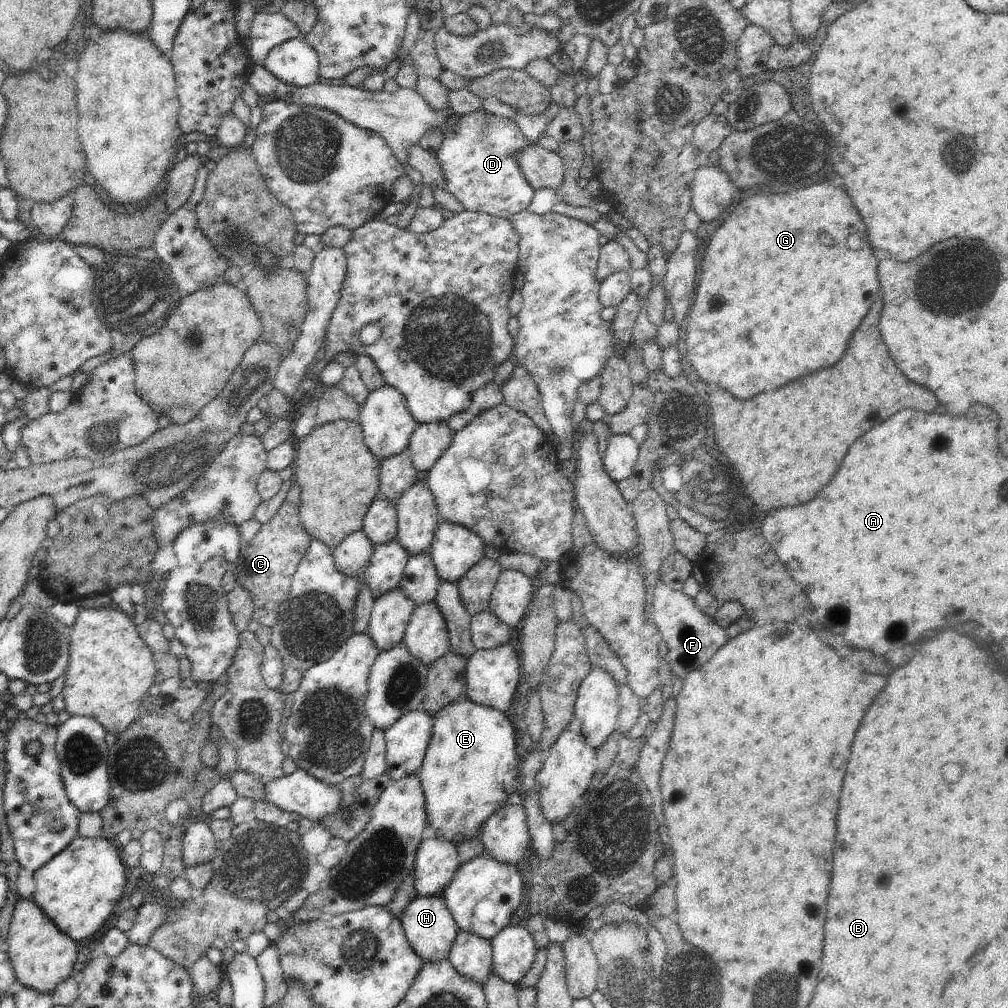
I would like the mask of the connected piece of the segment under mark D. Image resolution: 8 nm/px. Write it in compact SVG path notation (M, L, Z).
M483 107L462 115L451 131L446 131L444 139L436 150L430 150L436 155L443 172L443 189L450 192L466 211L481 212L505 219L511 219L516 213L528 208L535 190L526 180L521 166L519 165L519 154L530 142L518 129L518 124L510 118L497 116L486 112Z

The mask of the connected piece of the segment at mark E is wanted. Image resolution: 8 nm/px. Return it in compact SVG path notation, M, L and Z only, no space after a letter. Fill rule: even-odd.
M466 697L439 710L433 721L433 733L416 775L424 791L428 826L436 830L436 839L455 841L457 845L462 841L479 838L484 823L496 811L508 805L510 794L520 791L519 758L516 753L519 734L515 721L502 711L479 705Z

